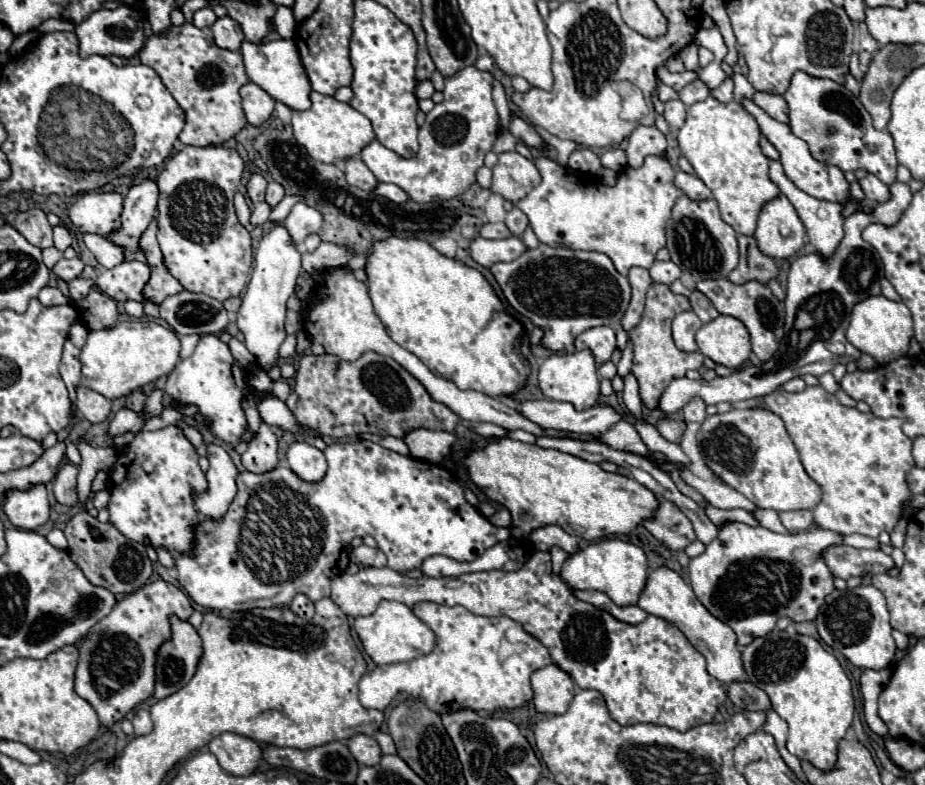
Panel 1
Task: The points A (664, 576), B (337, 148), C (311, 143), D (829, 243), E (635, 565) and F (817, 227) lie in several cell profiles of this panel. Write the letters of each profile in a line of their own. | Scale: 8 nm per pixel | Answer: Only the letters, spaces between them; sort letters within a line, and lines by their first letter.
A
B C
D F
E

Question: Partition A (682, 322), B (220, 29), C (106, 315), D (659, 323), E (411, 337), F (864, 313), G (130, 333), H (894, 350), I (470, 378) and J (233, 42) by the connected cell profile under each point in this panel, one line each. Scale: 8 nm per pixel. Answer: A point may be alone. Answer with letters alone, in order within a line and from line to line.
A
B J
C
D
E I
F H
G

